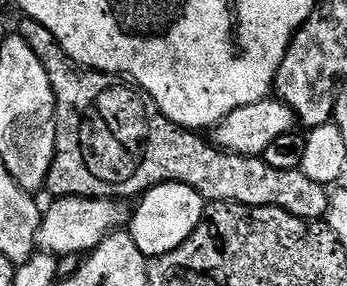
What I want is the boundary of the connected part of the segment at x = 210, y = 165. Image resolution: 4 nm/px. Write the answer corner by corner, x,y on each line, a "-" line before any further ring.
27,18
21,21
18,35
26,41
30,50
34,50
34,54
38,54
38,62
46,66
46,74
56,99
56,153
48,171
46,185
47,191
53,192
53,197
81,196
95,200
119,200
128,196
139,197
160,184
188,184
208,202
227,200
255,208
281,208
309,222
320,222
327,217
329,189
306,178
306,174
299,168
274,170
271,162
259,156
223,152
205,137
204,141
200,137
203,135
166,119
151,96
137,90
119,75
89,70
77,64
68,57
66,50
62,50
58,38
54,38
46,26

